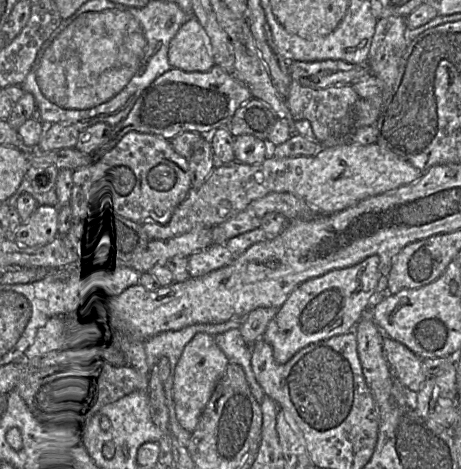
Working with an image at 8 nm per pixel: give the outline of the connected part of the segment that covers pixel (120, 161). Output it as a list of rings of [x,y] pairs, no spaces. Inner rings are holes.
[[[129,132],[100,162],[91,162],[88,166],[73,171],[73,188],[70,199],[72,227],[96,215],[108,215],[132,225],[152,221],[166,224],[190,189],[189,161],[180,156],[169,141],[152,134]]]

